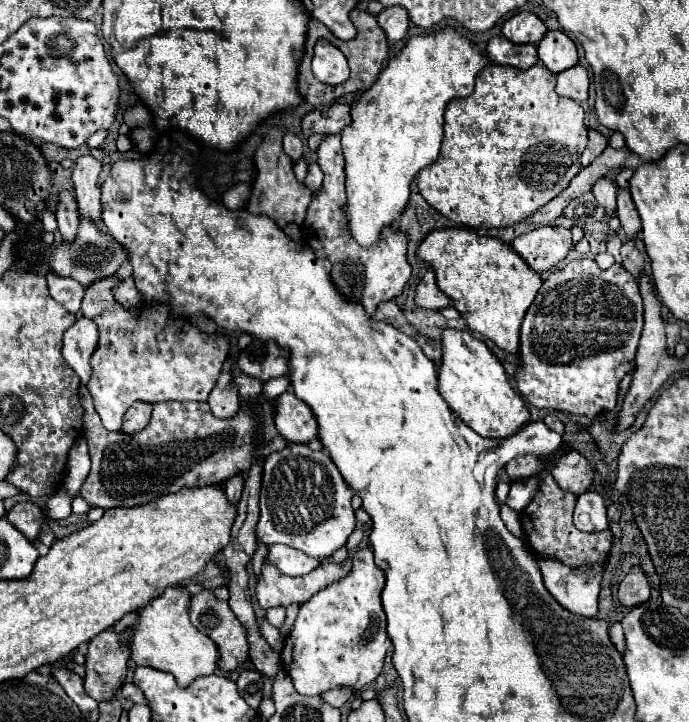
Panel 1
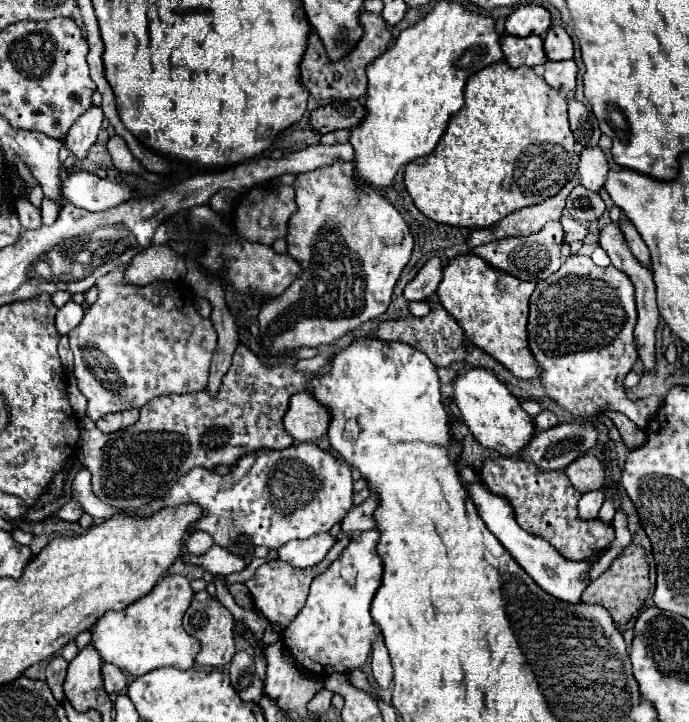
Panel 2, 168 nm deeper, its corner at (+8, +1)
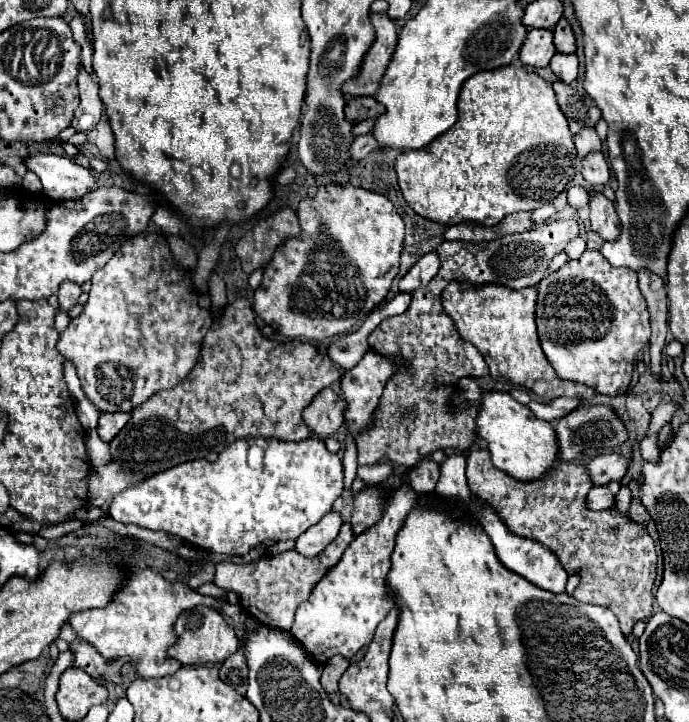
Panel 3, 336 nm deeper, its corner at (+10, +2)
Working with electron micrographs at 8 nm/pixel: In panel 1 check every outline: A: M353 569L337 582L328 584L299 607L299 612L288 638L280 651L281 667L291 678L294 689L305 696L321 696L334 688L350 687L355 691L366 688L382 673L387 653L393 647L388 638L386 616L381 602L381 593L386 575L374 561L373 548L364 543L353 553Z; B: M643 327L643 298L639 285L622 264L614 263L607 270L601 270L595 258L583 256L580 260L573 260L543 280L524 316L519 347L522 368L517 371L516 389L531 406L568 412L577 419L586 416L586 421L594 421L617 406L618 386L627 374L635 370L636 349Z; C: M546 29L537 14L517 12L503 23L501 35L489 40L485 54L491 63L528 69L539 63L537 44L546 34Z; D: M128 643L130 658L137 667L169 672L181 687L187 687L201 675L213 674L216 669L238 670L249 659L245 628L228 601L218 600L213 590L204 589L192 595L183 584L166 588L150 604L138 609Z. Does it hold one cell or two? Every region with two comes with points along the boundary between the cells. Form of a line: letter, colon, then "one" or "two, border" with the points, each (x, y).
A: one
B: one
C: two, border (501, 35), (515, 43), (528, 42), (536, 45)
D: two, border (193, 595), (188, 602), (189, 620), (213, 641), (217, 649), (218, 668)

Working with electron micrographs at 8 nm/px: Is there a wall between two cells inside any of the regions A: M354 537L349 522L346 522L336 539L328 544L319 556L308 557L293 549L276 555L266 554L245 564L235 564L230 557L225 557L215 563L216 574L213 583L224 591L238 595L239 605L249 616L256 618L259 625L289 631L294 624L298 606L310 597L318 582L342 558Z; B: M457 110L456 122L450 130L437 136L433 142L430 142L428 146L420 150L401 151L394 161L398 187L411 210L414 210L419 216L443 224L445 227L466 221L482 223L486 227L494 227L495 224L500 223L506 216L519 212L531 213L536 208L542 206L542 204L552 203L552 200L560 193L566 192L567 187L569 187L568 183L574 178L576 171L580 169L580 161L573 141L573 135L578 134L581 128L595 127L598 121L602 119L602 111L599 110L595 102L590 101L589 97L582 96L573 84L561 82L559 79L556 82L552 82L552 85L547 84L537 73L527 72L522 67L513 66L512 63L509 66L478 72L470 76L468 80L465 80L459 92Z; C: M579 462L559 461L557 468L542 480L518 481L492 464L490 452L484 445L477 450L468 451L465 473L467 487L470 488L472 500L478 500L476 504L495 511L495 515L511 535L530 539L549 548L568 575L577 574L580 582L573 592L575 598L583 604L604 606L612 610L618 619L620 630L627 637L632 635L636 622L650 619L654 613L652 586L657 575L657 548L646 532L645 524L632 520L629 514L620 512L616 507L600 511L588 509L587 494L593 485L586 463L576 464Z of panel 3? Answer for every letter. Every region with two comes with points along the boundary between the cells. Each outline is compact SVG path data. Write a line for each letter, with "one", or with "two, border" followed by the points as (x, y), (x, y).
A: one
B: two, border (551, 85), (557, 106), (565, 117), (569, 132), (572, 135)
C: one

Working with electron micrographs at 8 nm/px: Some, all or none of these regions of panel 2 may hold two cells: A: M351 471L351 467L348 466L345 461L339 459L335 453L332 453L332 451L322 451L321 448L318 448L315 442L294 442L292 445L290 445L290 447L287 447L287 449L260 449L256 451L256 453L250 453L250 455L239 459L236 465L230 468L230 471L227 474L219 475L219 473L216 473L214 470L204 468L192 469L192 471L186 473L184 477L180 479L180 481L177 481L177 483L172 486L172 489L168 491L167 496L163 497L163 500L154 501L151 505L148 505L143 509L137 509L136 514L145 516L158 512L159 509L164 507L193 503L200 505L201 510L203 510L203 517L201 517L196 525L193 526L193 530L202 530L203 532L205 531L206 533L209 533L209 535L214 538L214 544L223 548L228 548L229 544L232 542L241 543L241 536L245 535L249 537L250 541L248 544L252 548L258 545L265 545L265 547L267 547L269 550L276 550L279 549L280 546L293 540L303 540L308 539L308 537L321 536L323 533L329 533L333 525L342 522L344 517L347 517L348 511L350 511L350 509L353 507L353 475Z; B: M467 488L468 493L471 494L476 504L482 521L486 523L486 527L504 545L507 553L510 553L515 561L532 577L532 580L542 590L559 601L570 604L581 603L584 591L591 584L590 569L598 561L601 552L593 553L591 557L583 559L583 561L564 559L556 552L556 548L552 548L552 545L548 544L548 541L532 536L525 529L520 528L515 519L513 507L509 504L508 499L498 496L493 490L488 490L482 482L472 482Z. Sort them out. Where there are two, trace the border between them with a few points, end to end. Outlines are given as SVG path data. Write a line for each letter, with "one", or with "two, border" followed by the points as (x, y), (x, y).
A: one
B: one

